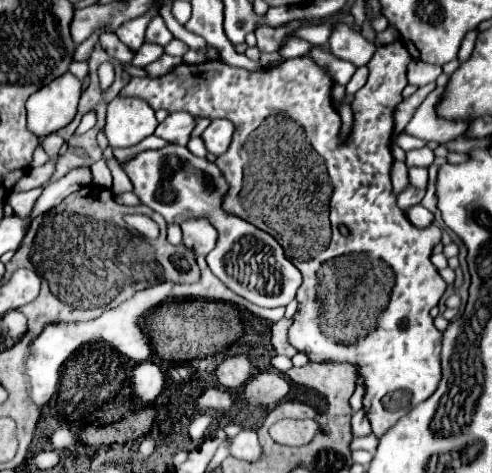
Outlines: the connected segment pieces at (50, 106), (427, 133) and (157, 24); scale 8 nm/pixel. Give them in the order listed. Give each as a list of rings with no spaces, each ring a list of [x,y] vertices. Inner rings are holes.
[[[64,73],[50,85],[38,89],[38,93],[34,93],[26,103],[28,129],[42,139],[70,125],[78,113],[80,93],[82,81],[72,73]]]
[[[436,87],[424,103],[416,109],[414,117],[406,125],[406,133],[416,135],[416,137],[426,137],[426,141],[450,141],[456,137],[462,137],[468,123],[452,123],[452,121],[440,121],[434,115],[434,107],[442,95],[442,87]]]
[[[156,17],[156,19],[150,21],[150,25],[146,29],[146,41],[152,41],[152,43],[165,47],[173,38],[168,27],[164,25],[162,17]]]

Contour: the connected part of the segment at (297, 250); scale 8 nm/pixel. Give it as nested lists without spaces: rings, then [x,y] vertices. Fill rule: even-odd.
[[[394,41],[394,43],[390,43],[390,45],[388,45],[388,47],[378,47],[378,49],[376,49],[376,53],[374,53],[374,55],[372,55],[372,59],[370,59],[370,63],[368,63],[368,69],[370,69],[370,75],[368,75],[368,83],[366,83],[366,87],[362,87],[362,89],[360,89],[360,91],[358,91],[358,93],[356,93],[356,97],[354,97],[354,101],[352,101],[352,109],[354,109],[354,117],[356,117],[356,123],[354,123],[354,131],[352,131],[352,133],[350,133],[350,139],[348,139],[348,141],[344,141],[344,143],[342,143],[342,145],[340,145],[340,139],[338,139],[338,131],[340,131],[340,123],[342,123],[342,121],[340,121],[340,115],[338,115],[338,111],[336,111],[336,107],[334,107],[334,101],[332,101],[332,99],[330,99],[330,89],[332,89],[332,85],[334,85],[334,83],[332,83],[332,81],[330,81],[330,73],[328,73],[328,71],[326,71],[326,69],[324,69],[324,67],[320,67],[320,65],[318,65],[318,63],[316,63],[316,61],[314,61],[314,59],[312,59],[312,57],[310,57],[310,55],[302,55],[302,57],[294,57],[294,59],[286,59],[286,61],[282,61],[282,63],[278,63],[278,65],[276,65],[276,67],[266,67],[266,69],[260,69],[260,71],[248,71],[248,69],[238,69],[238,67],[230,67],[230,65],[226,65],[226,63],[222,63],[222,61],[220,61],[220,59],[214,59],[214,61],[206,61],[206,63],[200,63],[200,65],[186,65],[186,63],[184,63],[184,65],[178,65],[178,67],[174,67],[174,69],[172,69],[172,71],[168,71],[168,73],[166,73],[166,75],[164,75],[164,76],[162,76],[162,77],[159,77],[159,78],[156,78],[156,79],[150,79],[150,78],[142,78],[142,79],[141,79],[141,78],[138,78],[138,77],[133,77],[133,78],[132,78],[132,79],[131,79],[131,80],[130,80],[130,81],[129,81],[129,83],[128,83],[128,85],[126,85],[126,87],[124,87],[124,89],[122,89],[122,91],[120,91],[120,97],[138,97],[138,99],[144,99],[144,101],[146,101],[146,103],[148,103],[148,105],[152,105],[152,109],[154,109],[154,111],[158,111],[158,109],[164,109],[164,111],[168,111],[168,113],[176,113],[176,111],[186,111],[186,113],[190,113],[190,115],[192,115],[192,117],[196,117],[196,119],[198,119],[198,117],[206,117],[206,119],[211,119],[211,120],[212,120],[212,119],[214,119],[214,117],[222,117],[222,119],[228,119],[228,121],[232,121],[232,123],[234,123],[234,127],[236,127],[236,131],[234,131],[234,137],[232,137],[232,142],[231,142],[231,144],[230,144],[230,147],[229,147],[229,148],[228,148],[228,150],[227,150],[227,152],[225,152],[225,153],[224,153],[224,154],[222,154],[222,155],[220,155],[220,156],[219,156],[219,157],[218,157],[218,158],[217,158],[217,159],[216,159],[216,160],[215,160],[215,162],[214,162],[214,163],[215,163],[215,164],[216,164],[216,165],[217,165],[217,166],[218,166],[218,167],[219,167],[219,169],[220,169],[220,170],[221,170],[221,172],[222,172],[222,174],[223,174],[223,176],[224,176],[224,177],[225,177],[225,179],[226,179],[226,181],[227,181],[227,182],[228,182],[228,183],[229,183],[229,184],[230,184],[230,189],[229,189],[229,191],[228,191],[228,193],[227,193],[227,194],[226,194],[226,196],[225,196],[225,197],[224,197],[224,200],[223,200],[223,203],[222,203],[222,207],[223,207],[223,209],[224,209],[224,210],[225,210],[225,211],[226,211],[226,213],[230,213],[230,215],[236,215],[236,217],[240,217],[240,219],[244,219],[244,221],[248,221],[248,223],[252,223],[252,225],[256,225],[256,227],[258,227],[258,229],[262,229],[262,231],[266,231],[266,233],[270,233],[270,235],[272,235],[272,237],[274,237],[274,239],[276,239],[276,241],[278,241],[278,243],[280,243],[280,245],[282,245],[282,247],[284,247],[284,253],[286,253],[286,257],[288,257],[288,261],[292,261],[292,263],[294,263],[294,265],[296,265],[296,267],[298,267],[298,269],[300,269],[300,271],[302,271],[302,275],[304,275],[304,281],[302,281],[302,285],[300,285],[300,289],[298,289],[298,295],[296,295],[296,299],[298,299],[298,303],[300,303],[300,307],[298,307],[298,313],[296,313],[296,315],[294,315],[294,323],[292,323],[292,327],[290,327],[290,331],[288,331],[288,339],[290,339],[290,345],[292,345],[292,347],[296,347],[296,349],[298,349],[298,351],[300,351],[300,353],[304,353],[304,355],[308,355],[308,359],[310,359],[310,361],[318,361],[318,363],[326,363],[326,361],[344,361],[344,363],[352,363],[352,365],[356,365],[356,369],[358,369],[358,373],[360,373],[360,377],[362,377],[362,379],[364,379],[364,383],[366,383],[366,397],[364,397],[364,407],[366,407],[366,411],[368,411],[368,419],[370,419],[370,423],[372,423],[372,431],[374,431],[374,433],[376,433],[376,435],[378,435],[378,437],[382,437],[382,435],[384,435],[384,433],[386,433],[386,431],[388,431],[388,429],[390,429],[390,427],[394,427],[394,425],[396,425],[396,423],[398,423],[398,419],[402,419],[402,417],[404,417],[404,415],[408,415],[408,413],[410,413],[410,409],[414,409],[414,407],[416,407],[416,405],[418,405],[418,403],[422,403],[422,401],[426,401],[426,399],[428,399],[428,397],[430,397],[430,395],[432,395],[432,393],[434,393],[434,391],[436,391],[436,389],[438,389],[438,383],[440,383],[440,379],[442,379],[442,369],[440,369],[440,349],[442,349],[442,347],[440,347],[440,343],[442,343],[442,333],[440,333],[440,331],[438,331],[438,329],[436,329],[436,327],[434,327],[434,319],[432,319],[432,317],[430,317],[430,309],[432,309],[432,307],[436,307],[436,305],[438,305],[438,301],[440,301],[440,297],[442,297],[442,295],[444,295],[444,291],[446,291],[446,283],[444,283],[444,281],[442,281],[442,277],[440,277],[440,275],[438,275],[438,271],[436,271],[436,267],[434,267],[434,265],[432,265],[432,263],[430,263],[430,253],[432,253],[432,249],[434,249],[434,245],[436,245],[436,243],[438,243],[438,241],[440,241],[440,229],[438,229],[438,227],[434,227],[434,225],[430,225],[430,227],[426,227],[426,229],[416,229],[416,227],[414,227],[414,225],[410,225],[410,221],[408,221],[408,219],[406,219],[406,215],[404,215],[404,213],[402,213],[402,211],[400,211],[400,209],[398,209],[398,205],[396,205],[396,197],[394,197],[394,195],[392,195],[392,189],[390,189],[390,167],[392,167],[392,161],[394,161],[394,159],[392,159],[392,153],[390,153],[390,135],[392,135],[392,127],[394,127],[394,121],[392,121],[392,113],[394,113],[394,107],[396,107],[396,105],[398,105],[398,103],[400,103],[400,101],[402,101],[402,89],[404,89],[404,87],[406,87],[406,85],[408,85],[408,79],[406,79],[406,71],[408,71],[408,63],[410,63],[410,61],[412,61],[412,57],[410,57],[410,53],[406,53],[406,47],[404,47],[404,45],[402,45],[402,43],[400,43],[400,41]],[[338,225],[346,225],[346,227],[348,227],[348,229],[350,229],[350,235],[348,235],[348,236],[343,236],[343,235],[340,235],[340,233],[338,233]],[[344,254],[350,254],[350,279],[348,279],[348,277],[346,277],[346,259],[348,259],[348,257],[346,257],[346,255],[344,255]],[[392,393],[398,393],[398,395],[400,395],[400,401],[388,401],[388,399],[392,399]]]

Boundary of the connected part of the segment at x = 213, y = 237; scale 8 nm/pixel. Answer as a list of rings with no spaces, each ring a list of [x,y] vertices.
[[[198,217],[198,219],[188,219],[182,225],[182,235],[184,235],[184,245],[194,249],[196,255],[208,255],[216,241],[218,241],[218,231],[216,227],[206,219],[206,217]]]

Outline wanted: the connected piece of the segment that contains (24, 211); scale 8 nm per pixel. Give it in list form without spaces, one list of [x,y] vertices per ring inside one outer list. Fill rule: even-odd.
[[[42,187],[32,189],[32,191],[26,191],[26,193],[16,193],[16,191],[14,191],[14,193],[8,197],[8,203],[12,205],[14,213],[18,213],[20,219],[24,219],[24,217],[28,217],[28,215],[32,213],[30,209],[36,205],[34,201],[38,201],[38,197],[40,197],[42,191],[44,191]]]

